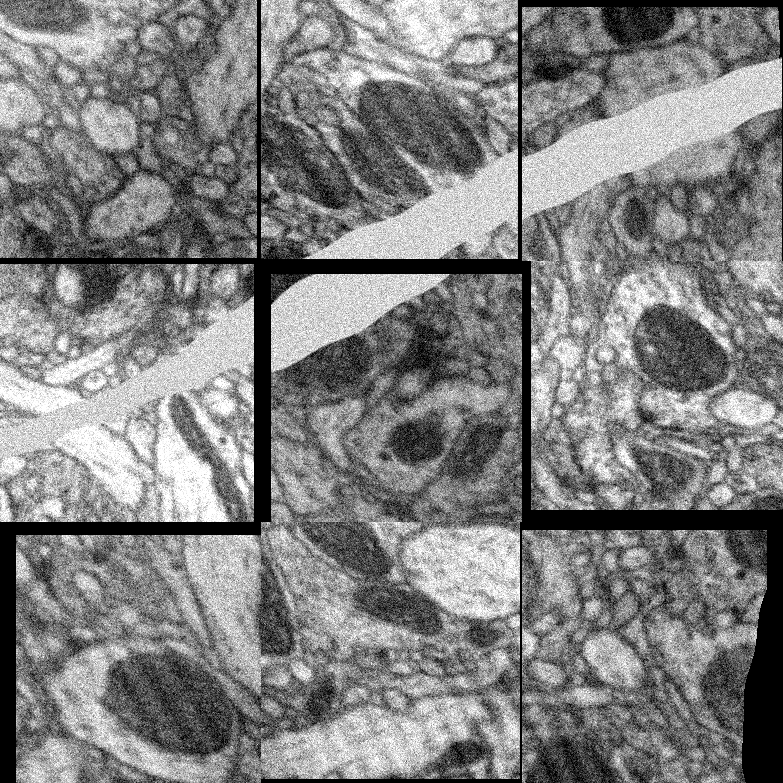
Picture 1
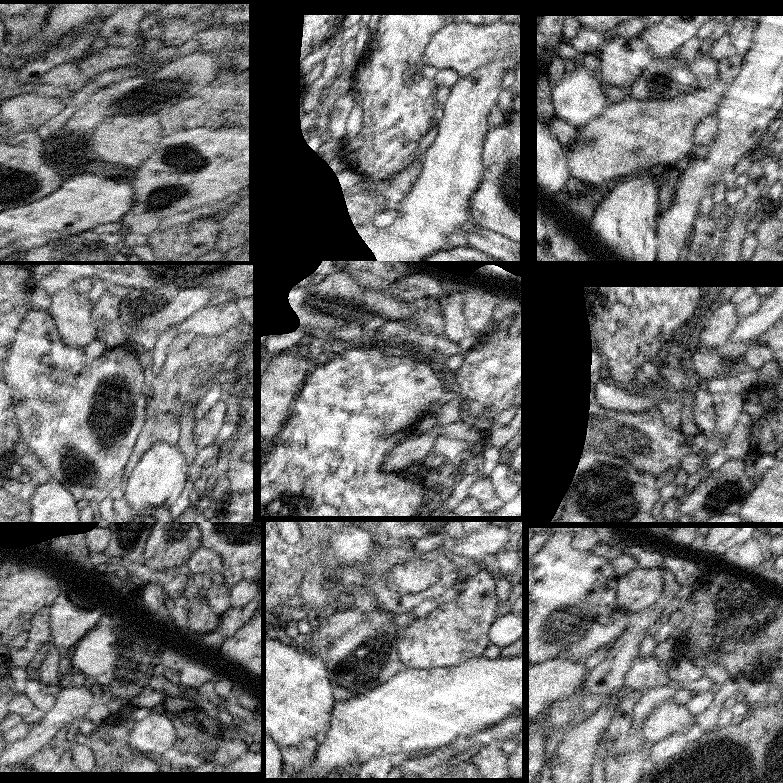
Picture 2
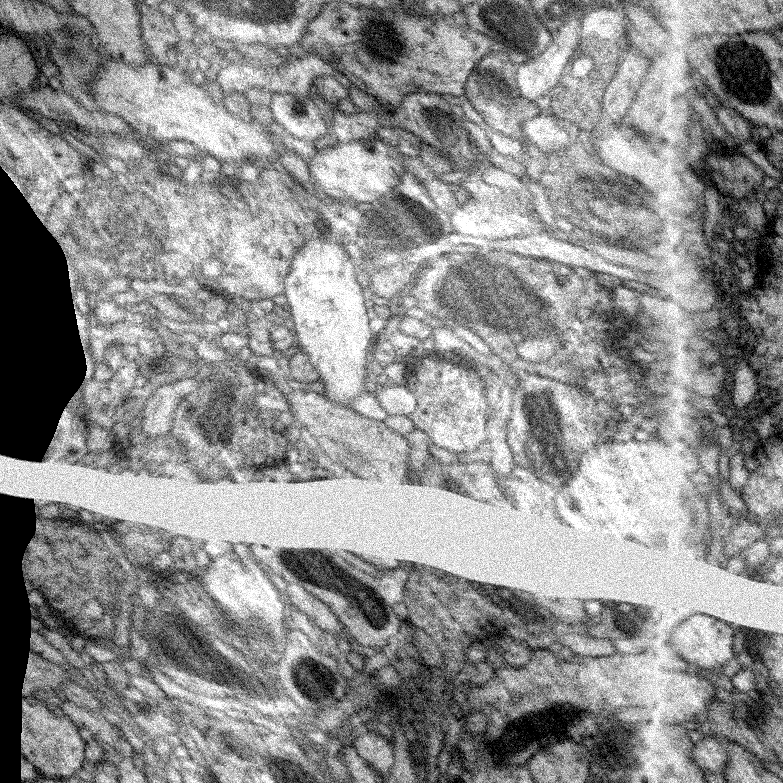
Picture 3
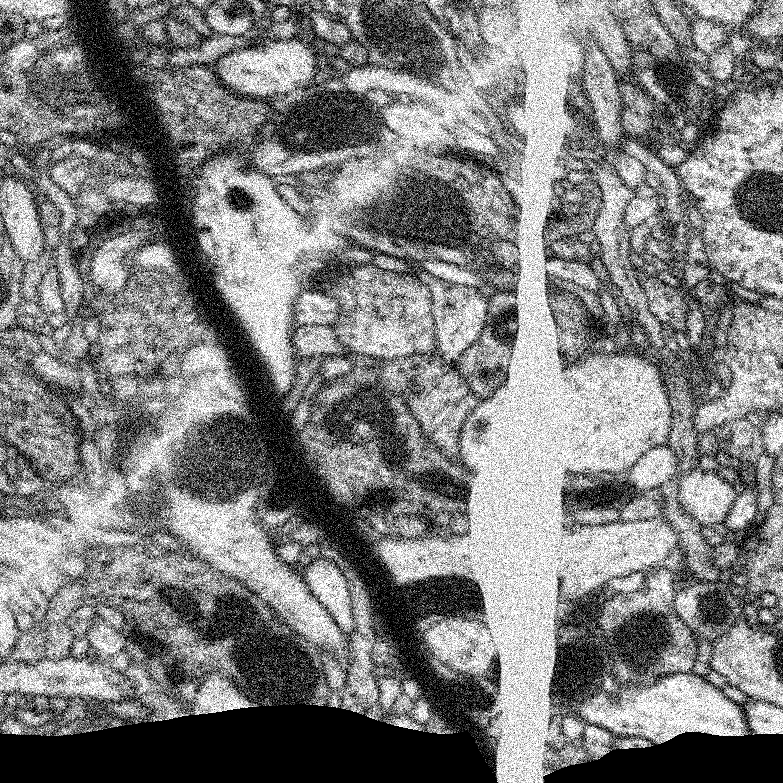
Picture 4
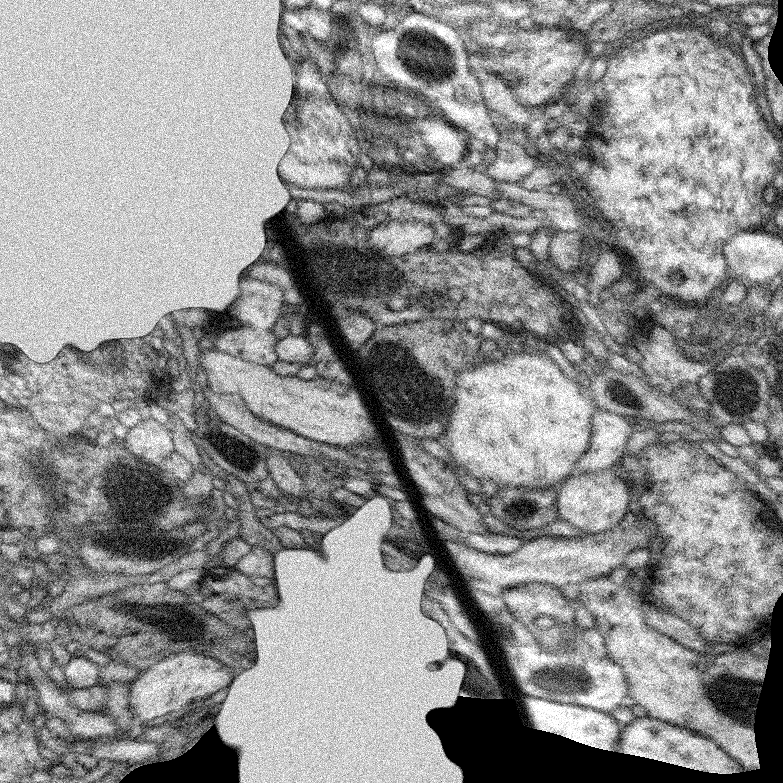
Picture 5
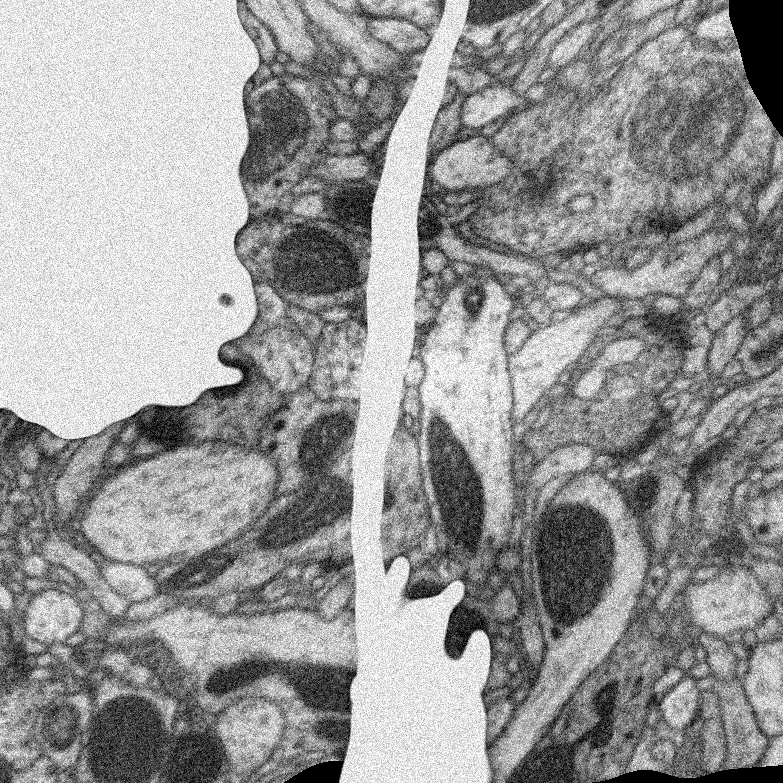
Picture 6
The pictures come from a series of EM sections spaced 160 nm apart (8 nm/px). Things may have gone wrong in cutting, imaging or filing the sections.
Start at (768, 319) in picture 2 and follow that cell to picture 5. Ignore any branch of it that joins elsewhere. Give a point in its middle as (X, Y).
(461, 178)

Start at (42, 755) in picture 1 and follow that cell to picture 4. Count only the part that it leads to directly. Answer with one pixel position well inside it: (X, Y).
(21, 542)

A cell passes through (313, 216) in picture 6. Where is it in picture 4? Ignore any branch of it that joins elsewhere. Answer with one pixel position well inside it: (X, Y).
(418, 119)

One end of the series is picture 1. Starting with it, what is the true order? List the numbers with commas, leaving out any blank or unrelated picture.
1, 6, 4, 3, 5, 2

